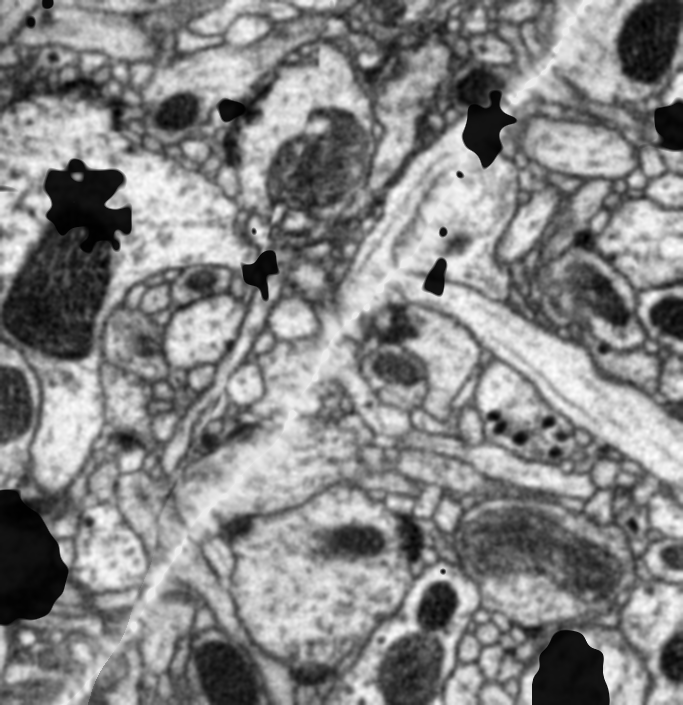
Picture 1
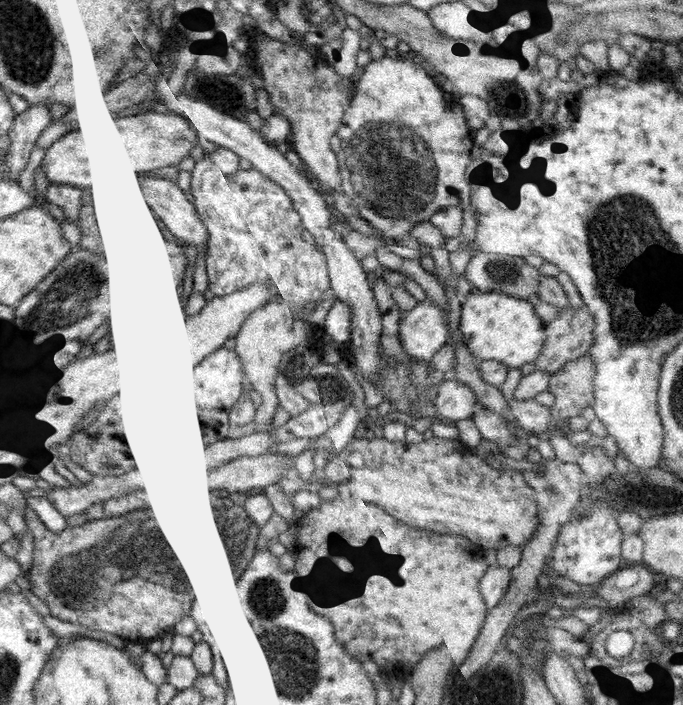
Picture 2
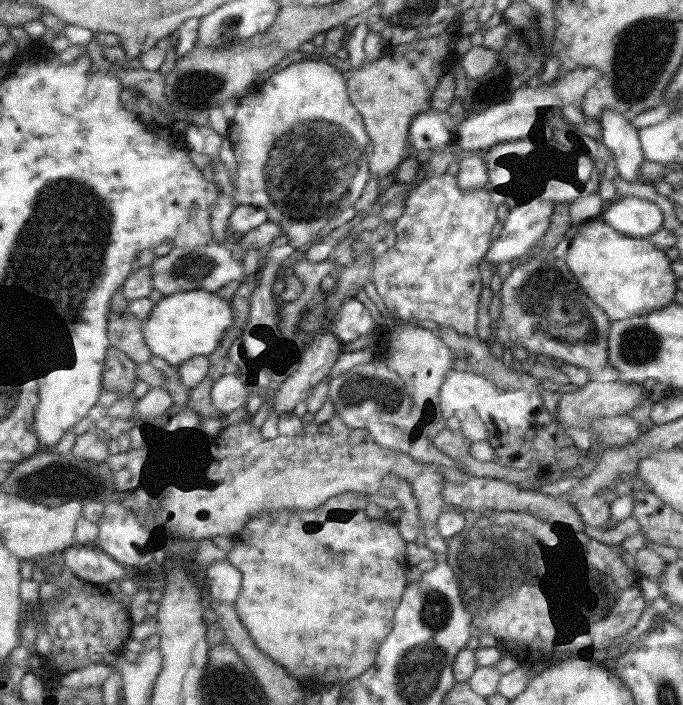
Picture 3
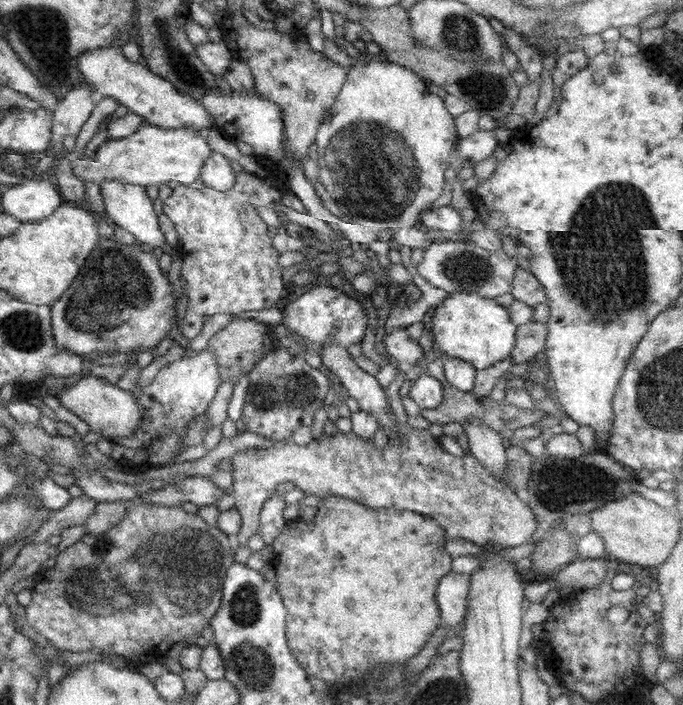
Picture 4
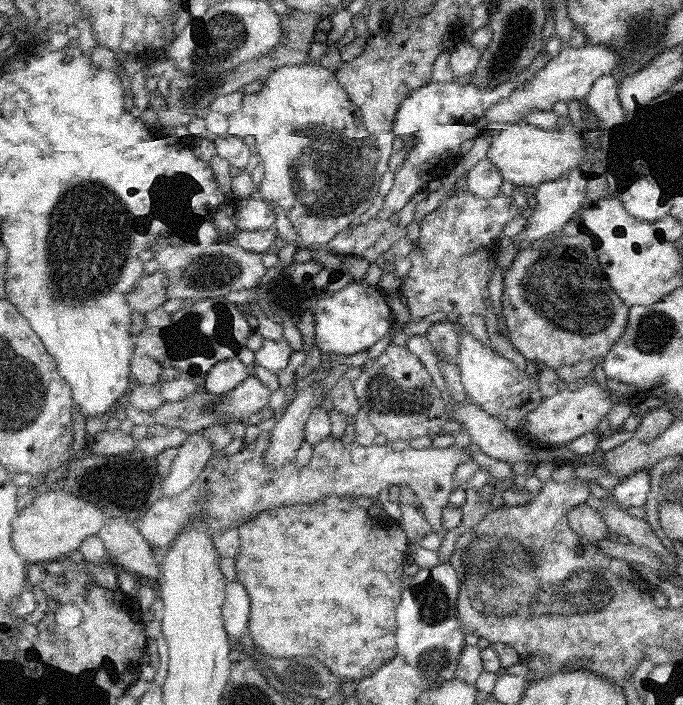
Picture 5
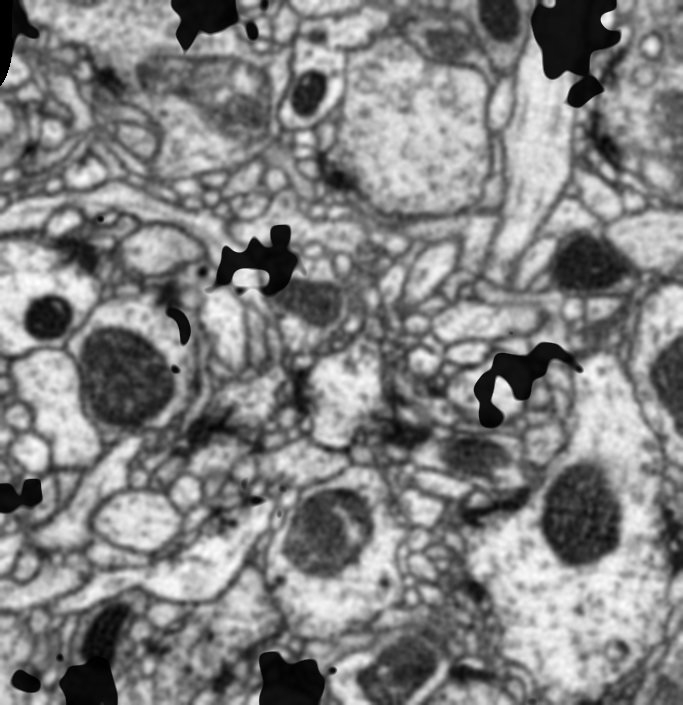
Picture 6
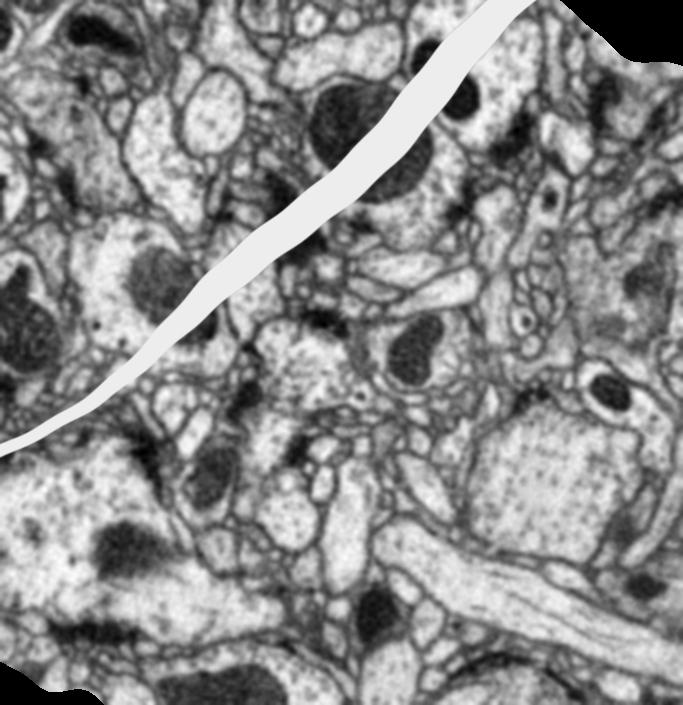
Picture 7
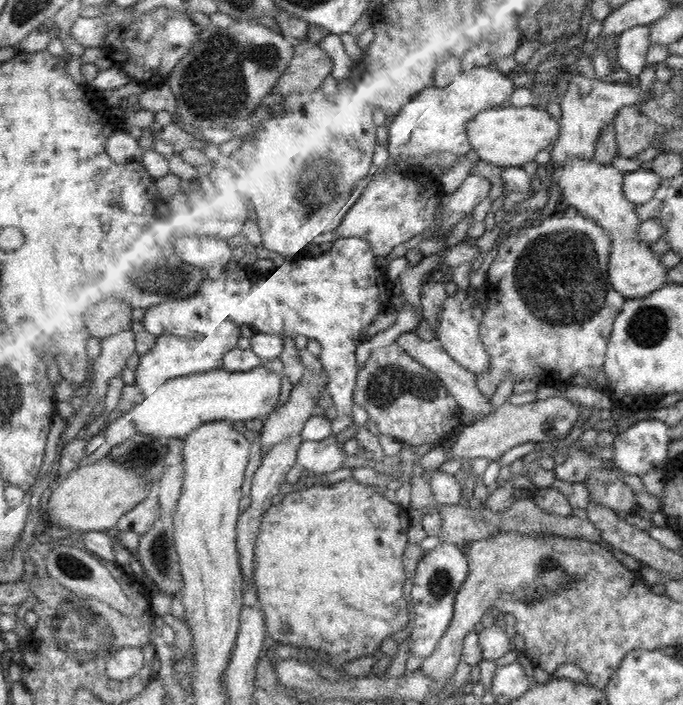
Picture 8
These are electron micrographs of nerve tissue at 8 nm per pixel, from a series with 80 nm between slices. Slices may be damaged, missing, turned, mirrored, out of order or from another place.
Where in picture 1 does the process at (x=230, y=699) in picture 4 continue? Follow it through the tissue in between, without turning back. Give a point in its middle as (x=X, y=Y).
(x=496, y=704)

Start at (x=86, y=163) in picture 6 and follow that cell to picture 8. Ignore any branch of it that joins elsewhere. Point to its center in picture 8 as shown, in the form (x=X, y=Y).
(x=639, y=450)

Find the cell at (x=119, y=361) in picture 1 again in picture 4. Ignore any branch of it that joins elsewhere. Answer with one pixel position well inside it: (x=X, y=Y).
(x=528, y=339)

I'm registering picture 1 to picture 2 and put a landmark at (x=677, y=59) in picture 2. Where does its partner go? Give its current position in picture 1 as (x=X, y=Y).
(x=14, y=65)

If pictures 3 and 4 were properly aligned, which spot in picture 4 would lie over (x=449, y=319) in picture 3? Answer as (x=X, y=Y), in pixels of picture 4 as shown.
(x=207, y=311)

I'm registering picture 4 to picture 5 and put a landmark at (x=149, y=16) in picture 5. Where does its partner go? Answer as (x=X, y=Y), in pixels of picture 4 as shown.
(x=533, y=16)

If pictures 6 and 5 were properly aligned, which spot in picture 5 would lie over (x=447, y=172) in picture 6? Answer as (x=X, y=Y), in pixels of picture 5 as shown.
(x=281, y=548)

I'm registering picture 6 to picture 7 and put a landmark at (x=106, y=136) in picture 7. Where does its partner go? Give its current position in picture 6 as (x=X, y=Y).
(x=197, y=619)

